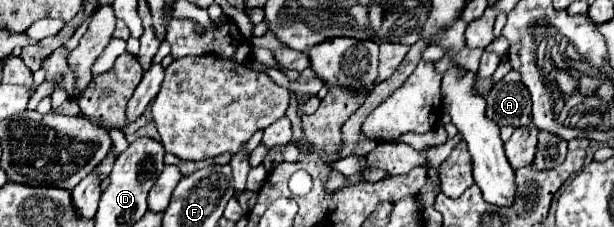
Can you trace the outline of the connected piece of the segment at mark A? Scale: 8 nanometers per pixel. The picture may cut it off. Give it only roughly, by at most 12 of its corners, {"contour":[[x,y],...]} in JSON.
{"contour":[[518,72],[486,96],[486,116],[498,126],[528,126],[532,102]]}

